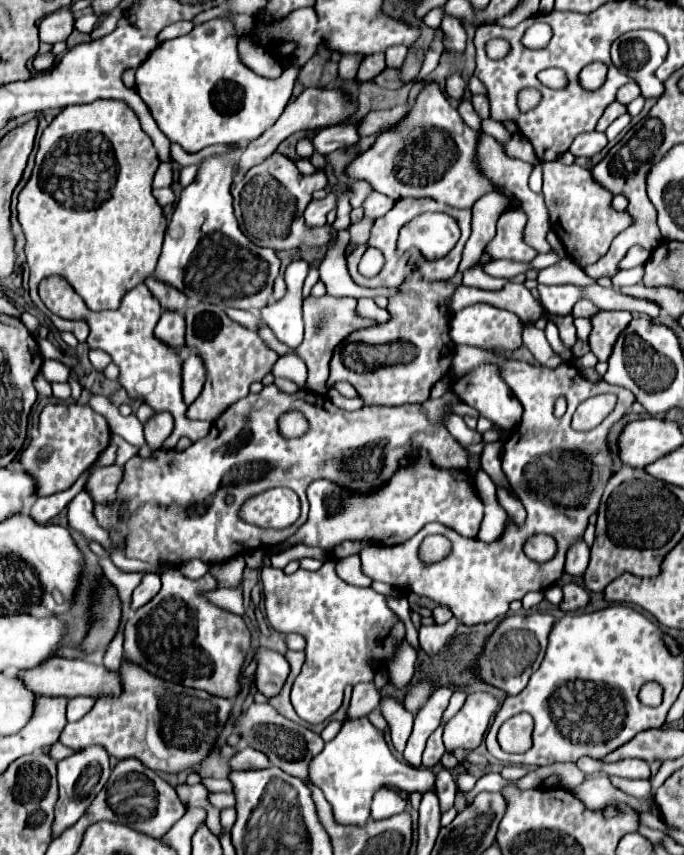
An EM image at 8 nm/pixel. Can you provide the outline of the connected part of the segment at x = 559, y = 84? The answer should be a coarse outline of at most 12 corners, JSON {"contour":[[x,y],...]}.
{"contour":[[538,72],[542,84],[550,88],[564,88],[564,72]]}

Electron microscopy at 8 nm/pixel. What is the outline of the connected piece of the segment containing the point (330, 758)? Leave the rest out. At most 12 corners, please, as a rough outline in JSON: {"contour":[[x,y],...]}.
{"contour":[[366,718],[308,764],[338,824],[366,824],[378,788],[434,788]]}

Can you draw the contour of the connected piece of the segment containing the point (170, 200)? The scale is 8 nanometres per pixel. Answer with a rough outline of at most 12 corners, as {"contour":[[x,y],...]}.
{"contour":[[171,187],[153,189],[161,207],[176,201]]}

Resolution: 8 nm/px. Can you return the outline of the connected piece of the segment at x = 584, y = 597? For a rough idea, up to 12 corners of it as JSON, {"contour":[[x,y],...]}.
{"contour":[[576,584],[562,586],[560,608],[578,610],[588,604],[588,592]]}

